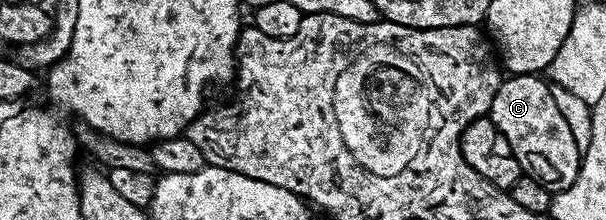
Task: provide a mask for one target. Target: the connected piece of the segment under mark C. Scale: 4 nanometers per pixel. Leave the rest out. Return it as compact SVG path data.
M529 73L514 74L500 80L497 95L493 95L489 116L501 135L505 135L511 153L524 174L537 179L554 195L568 189L573 179L577 179L581 145L573 139L570 129L560 127L563 109L557 107L552 86L541 78L543 77Z

